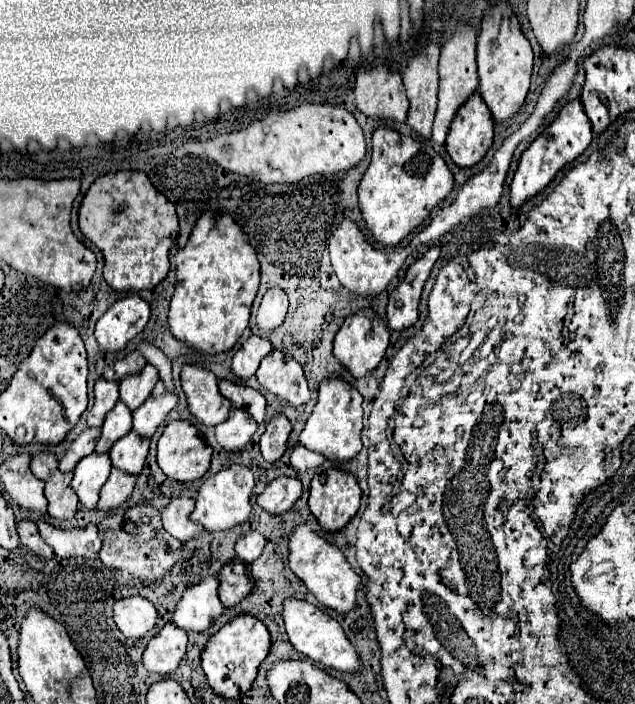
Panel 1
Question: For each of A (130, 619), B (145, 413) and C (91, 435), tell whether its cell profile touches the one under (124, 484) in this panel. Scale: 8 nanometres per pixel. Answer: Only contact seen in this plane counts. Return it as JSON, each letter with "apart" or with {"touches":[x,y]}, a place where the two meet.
{"A":"apart","B":"apart","C":"apart"}

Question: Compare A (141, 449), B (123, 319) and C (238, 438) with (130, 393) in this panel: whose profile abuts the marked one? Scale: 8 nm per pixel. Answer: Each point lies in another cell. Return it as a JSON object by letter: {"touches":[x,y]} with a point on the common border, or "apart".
{"A":"apart","B":"apart","C":"apart"}

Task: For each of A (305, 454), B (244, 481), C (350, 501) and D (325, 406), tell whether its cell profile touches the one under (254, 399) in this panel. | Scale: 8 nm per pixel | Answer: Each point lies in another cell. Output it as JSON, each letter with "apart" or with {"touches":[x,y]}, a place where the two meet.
{"A":"apart","B":"apart","C":"apart","D":"apart"}

